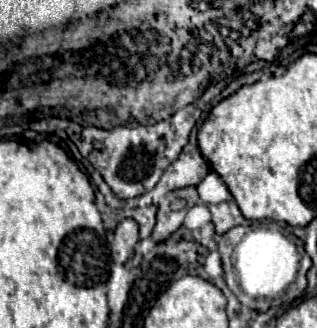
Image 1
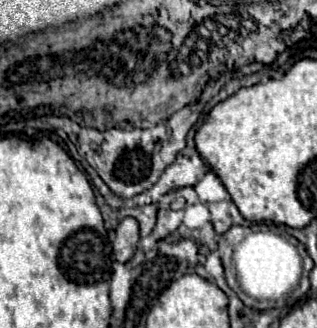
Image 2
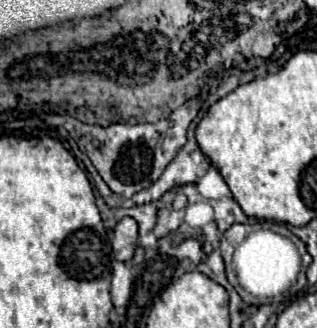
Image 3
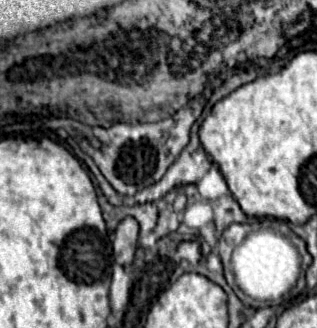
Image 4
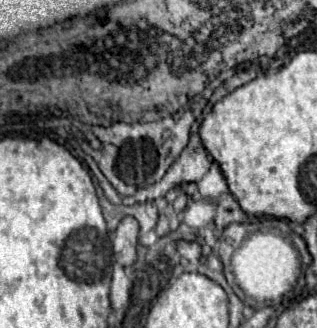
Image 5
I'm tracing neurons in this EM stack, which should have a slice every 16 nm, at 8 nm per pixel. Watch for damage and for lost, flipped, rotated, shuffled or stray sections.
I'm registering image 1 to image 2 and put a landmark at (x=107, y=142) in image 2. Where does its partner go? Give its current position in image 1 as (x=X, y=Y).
(x=112, y=140)

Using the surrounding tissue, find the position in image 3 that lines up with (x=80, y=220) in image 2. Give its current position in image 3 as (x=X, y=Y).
(x=79, y=220)

